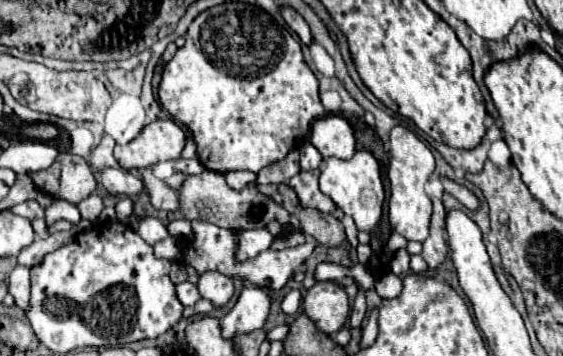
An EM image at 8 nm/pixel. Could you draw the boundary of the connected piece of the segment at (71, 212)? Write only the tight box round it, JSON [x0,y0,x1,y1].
[45,201,79,227]

